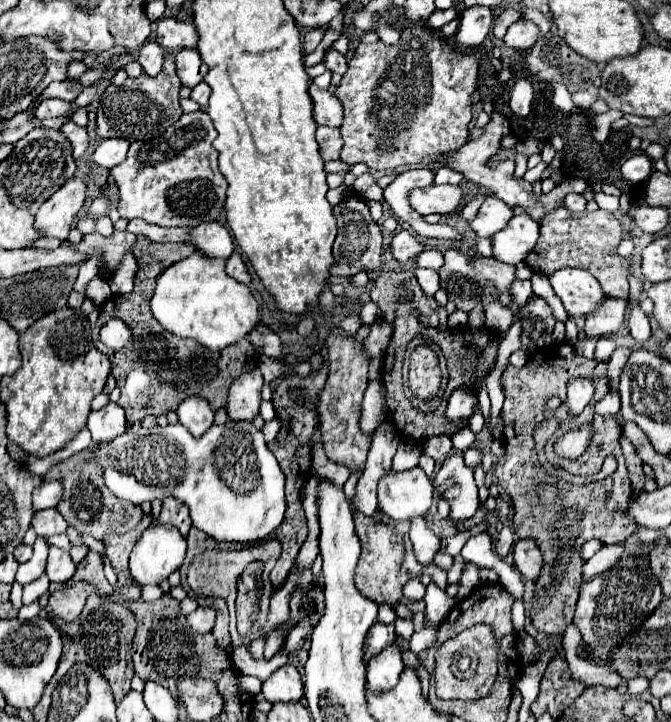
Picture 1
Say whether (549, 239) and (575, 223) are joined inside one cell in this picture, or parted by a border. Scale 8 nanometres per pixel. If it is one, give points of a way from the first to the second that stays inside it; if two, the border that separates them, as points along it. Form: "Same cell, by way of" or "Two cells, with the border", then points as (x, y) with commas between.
Same cell, by way of (570, 238)

